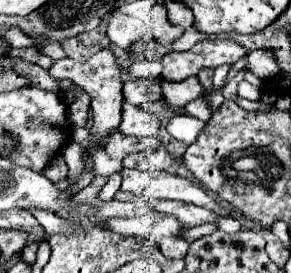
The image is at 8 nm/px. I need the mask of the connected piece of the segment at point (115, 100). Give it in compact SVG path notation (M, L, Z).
M103 48L101 52L93 54L89 58L89 62L79 64L72 58L61 58L55 60L53 66L49 68L49 74L53 78L69 78L73 80L77 86L81 86L89 96L91 96L91 110L93 110L93 130L91 130L91 140L99 140L103 136L107 136L115 126L121 124L121 106L123 106L123 68L117 62L117 56L109 50Z

